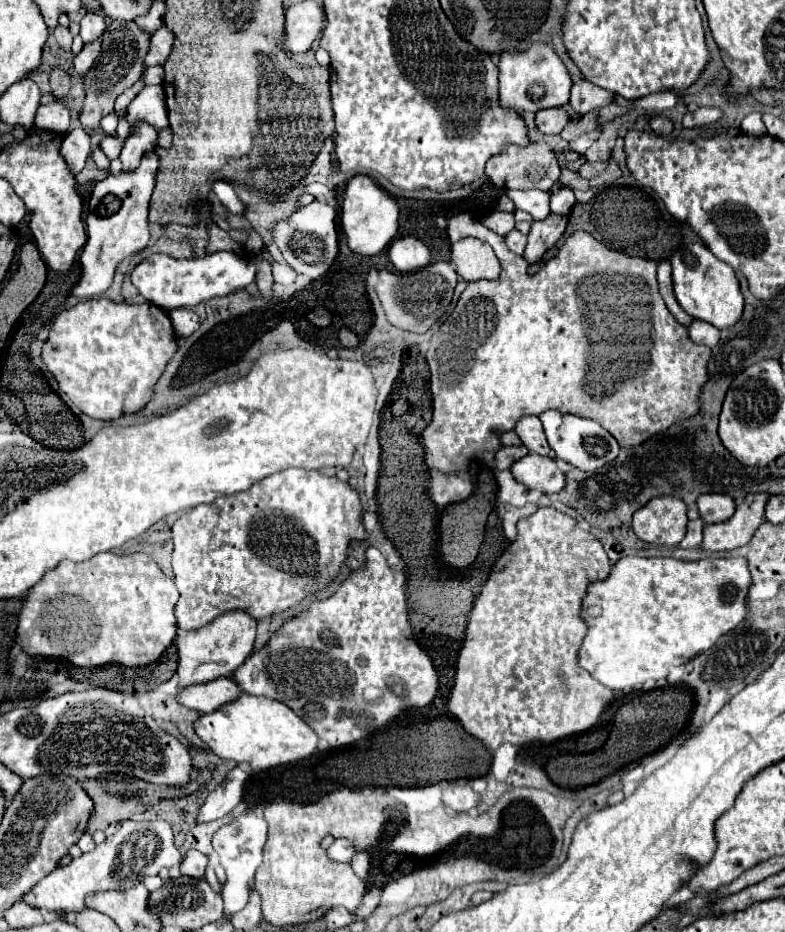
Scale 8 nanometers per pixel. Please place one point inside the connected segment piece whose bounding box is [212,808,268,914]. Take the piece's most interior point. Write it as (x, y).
(239, 846)

